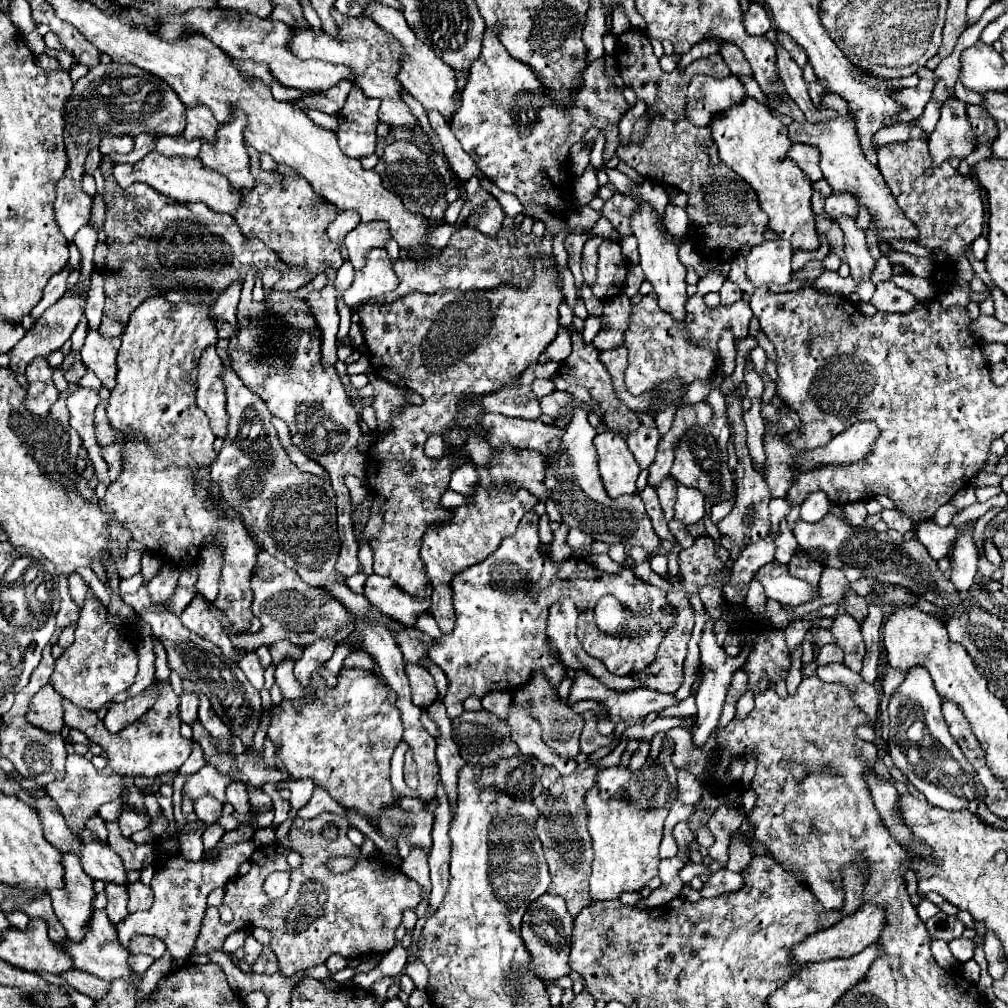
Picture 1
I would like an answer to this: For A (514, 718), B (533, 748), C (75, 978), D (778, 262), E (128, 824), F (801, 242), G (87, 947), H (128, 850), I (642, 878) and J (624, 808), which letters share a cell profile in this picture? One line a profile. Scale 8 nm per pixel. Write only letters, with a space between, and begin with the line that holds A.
A B
C
D
E
F
G
H
I J

